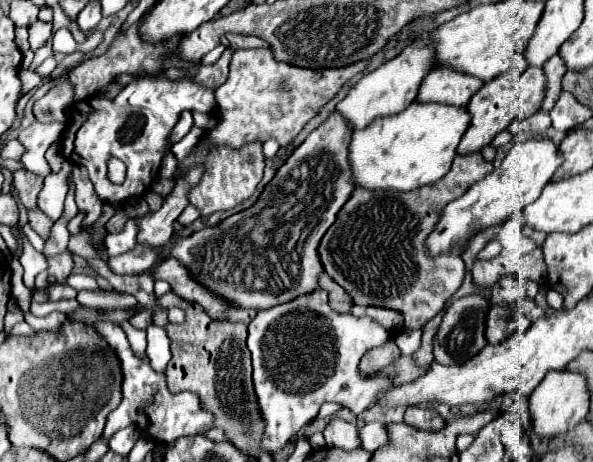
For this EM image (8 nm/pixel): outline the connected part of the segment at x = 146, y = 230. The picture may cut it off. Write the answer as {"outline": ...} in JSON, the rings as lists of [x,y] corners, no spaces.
{"outline":[[[189,169],[189,173],[185,173],[185,181],[175,183],[173,191],[165,197],[161,209],[155,211],[153,215],[145,215],[139,221],[141,231],[137,241],[151,247],[161,247],[169,241],[169,237],[173,235],[173,223],[177,221],[181,211],[189,205],[185,201],[185,189],[189,189],[189,185],[197,181],[197,177],[201,177],[201,169]]]}

